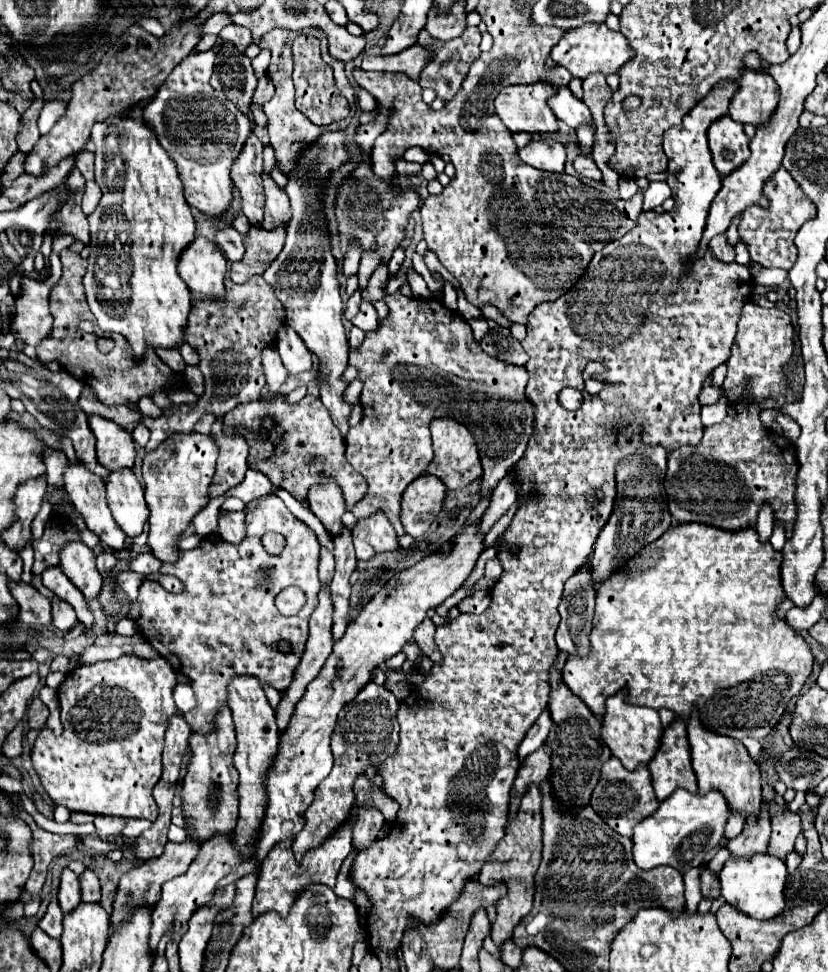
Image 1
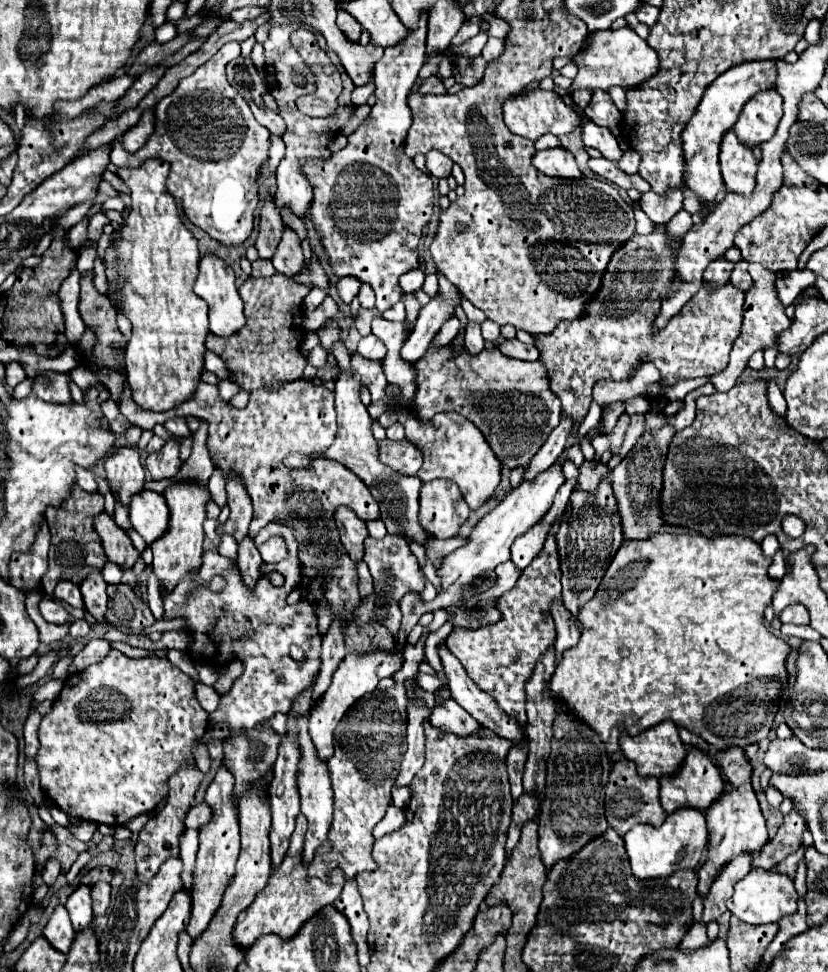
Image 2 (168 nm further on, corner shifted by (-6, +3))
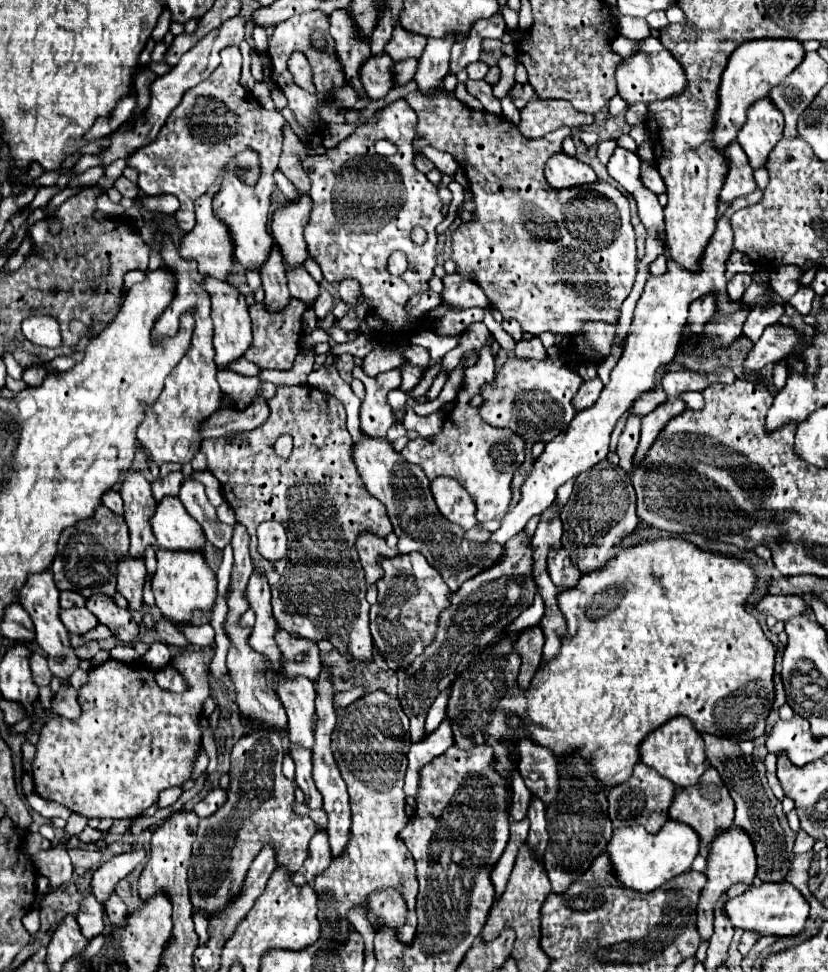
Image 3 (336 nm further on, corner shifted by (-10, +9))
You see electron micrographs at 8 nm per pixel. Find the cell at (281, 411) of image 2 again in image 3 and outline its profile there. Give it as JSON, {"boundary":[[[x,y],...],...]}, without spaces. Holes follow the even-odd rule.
{"boundary":[[[304,384],[278,386],[276,396],[270,400],[270,416],[262,426],[250,432],[238,432],[232,438],[224,436],[216,444],[202,444],[202,452],[206,454],[208,468],[222,484],[222,494],[228,506],[234,510],[236,522],[248,528],[254,570],[262,570],[262,574],[266,574],[270,582],[272,612],[278,626],[282,626],[282,630],[290,630],[290,634],[298,634],[298,638],[306,638],[312,642],[330,640],[334,648],[338,648],[338,652],[350,662],[356,660],[362,664],[370,664],[374,662],[374,640],[368,630],[370,604],[366,602],[364,570],[360,566],[354,542],[360,532],[376,532],[380,538],[386,538],[394,530],[382,502],[370,496],[366,486],[362,486],[362,478],[354,466],[354,460],[350,458],[350,446],[354,446],[354,442],[346,430],[346,412],[342,402],[330,394],[320,392],[318,388]],[[282,432],[294,438],[294,452],[288,460],[280,458],[274,452],[274,442]],[[264,520],[276,520],[286,526],[288,532],[288,554],[286,558],[276,562],[276,566],[274,562],[264,560],[256,548],[256,528]],[[298,562],[306,562],[306,566],[316,564],[316,568],[298,568]]]}

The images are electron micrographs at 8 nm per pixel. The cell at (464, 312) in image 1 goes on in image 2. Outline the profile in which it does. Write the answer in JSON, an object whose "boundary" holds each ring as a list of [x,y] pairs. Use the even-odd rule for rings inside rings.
{"boundary":[[[486,319],[481,325],[482,335],[485,341],[494,342],[500,336],[500,326],[490,319]]]}

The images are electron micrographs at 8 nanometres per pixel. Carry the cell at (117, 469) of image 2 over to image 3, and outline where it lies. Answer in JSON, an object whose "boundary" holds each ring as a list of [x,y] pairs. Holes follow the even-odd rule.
{"boundary":[[[128,472],[126,482],[122,484],[122,500],[126,510],[124,518],[130,532],[130,556],[144,558],[148,546],[158,552],[160,546],[154,542],[154,534],[150,530],[150,514],[154,514],[156,500],[142,472]]]}

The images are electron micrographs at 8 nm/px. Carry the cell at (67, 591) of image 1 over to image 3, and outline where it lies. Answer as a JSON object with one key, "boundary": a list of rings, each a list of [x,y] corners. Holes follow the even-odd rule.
{"boundary":[[[60,592],[60,606],[62,608],[76,608],[76,606],[84,606],[86,598],[80,596],[78,592]]]}

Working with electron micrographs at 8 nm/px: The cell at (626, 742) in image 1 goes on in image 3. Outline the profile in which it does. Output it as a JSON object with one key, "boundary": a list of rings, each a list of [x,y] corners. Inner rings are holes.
{"boundary":[[[676,716],[658,730],[654,730],[640,746],[640,756],[646,766],[658,770],[664,778],[672,780],[678,788],[692,786],[698,782],[702,772],[706,770],[706,754],[704,754],[704,742],[700,732],[694,728],[694,724],[686,716]]]}

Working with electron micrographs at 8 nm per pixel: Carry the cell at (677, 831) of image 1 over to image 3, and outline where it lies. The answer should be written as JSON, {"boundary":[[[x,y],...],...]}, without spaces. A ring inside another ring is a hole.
{"boundary":[[[668,820],[658,834],[650,834],[642,826],[616,828],[610,844],[606,846],[606,854],[610,854],[610,866],[614,870],[614,876],[618,878],[618,884],[622,888],[636,890],[642,894],[654,892],[670,878],[686,872],[692,860],[696,858],[698,850],[700,850],[698,834],[690,826],[674,820]]]}

